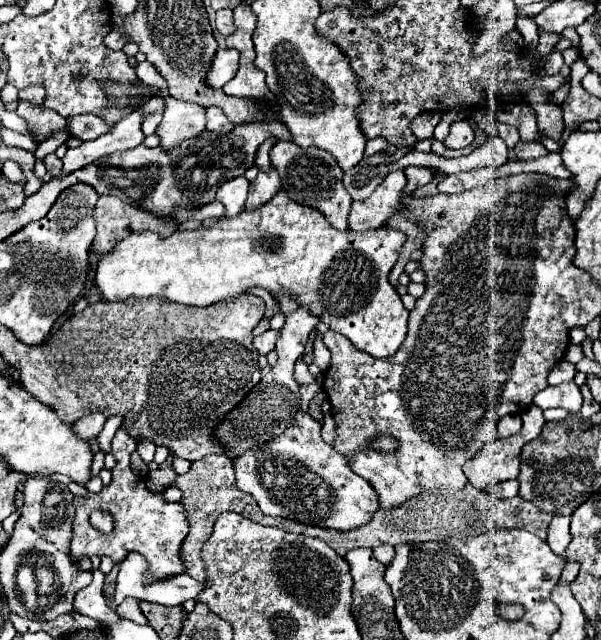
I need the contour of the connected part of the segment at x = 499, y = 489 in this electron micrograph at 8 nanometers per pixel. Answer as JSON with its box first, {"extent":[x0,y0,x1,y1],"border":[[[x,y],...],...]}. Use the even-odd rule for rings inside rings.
{"extent":[487,481,519,499],"border":[[[505,481],[505,483],[495,483],[493,487],[487,487],[489,493],[497,495],[499,499],[511,499],[519,491],[519,481]]]}

